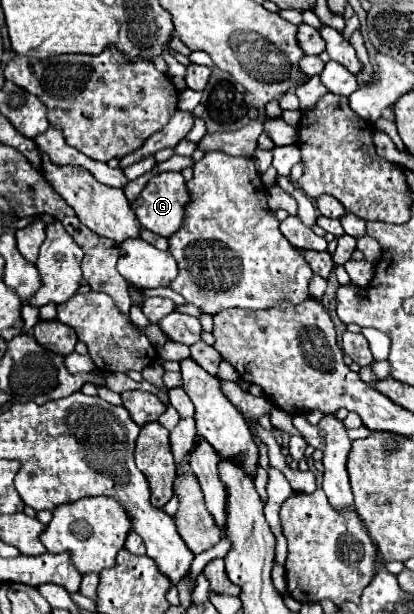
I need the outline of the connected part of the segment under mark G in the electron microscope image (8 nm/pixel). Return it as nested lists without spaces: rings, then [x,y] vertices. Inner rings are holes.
[[[160,172],[140,192],[132,210],[144,228],[168,238],[180,228],[186,202],[188,190],[182,174]]]

